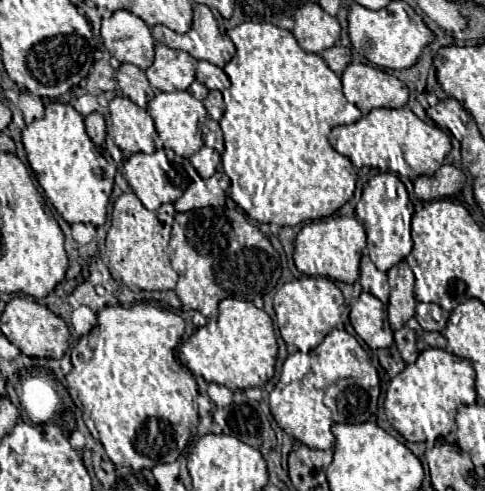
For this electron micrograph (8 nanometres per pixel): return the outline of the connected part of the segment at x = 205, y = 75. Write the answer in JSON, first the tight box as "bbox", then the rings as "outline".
{"bbox":[197,60,231,90],"outline":[[[199,60],[199,64],[197,64],[197,80],[201,84],[205,84],[209,90],[225,90],[231,84],[227,74],[219,66],[215,66],[215,64],[207,62],[207,60]]]}

